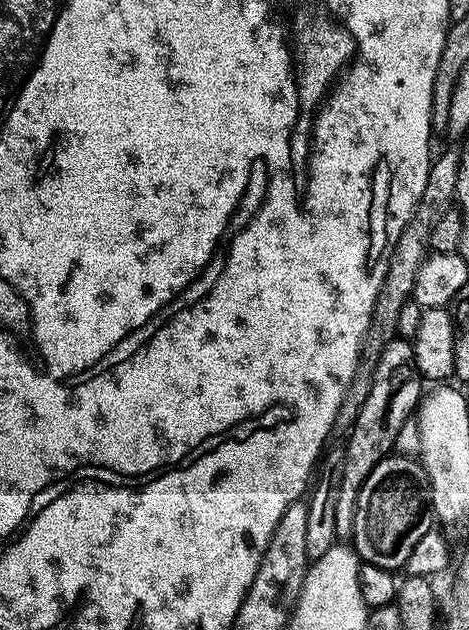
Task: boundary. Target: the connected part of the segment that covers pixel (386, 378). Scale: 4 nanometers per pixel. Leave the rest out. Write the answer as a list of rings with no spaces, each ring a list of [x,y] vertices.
[[[401,337],[392,341],[388,349],[384,349],[384,357],[380,357],[380,365],[376,369],[376,381],[372,385],[372,394],[364,401],[364,409],[360,409],[360,417],[354,430],[349,432],[350,444],[344,447],[346,464],[344,465],[344,485],[340,485],[340,497],[336,501],[336,533],[339,540],[353,540],[356,529],[356,509],[360,501],[360,493],[364,489],[364,481],[372,477],[372,469],[380,465],[380,461],[395,454],[398,438],[406,426],[411,426],[416,412],[424,398],[424,380],[416,365],[414,344]]]

